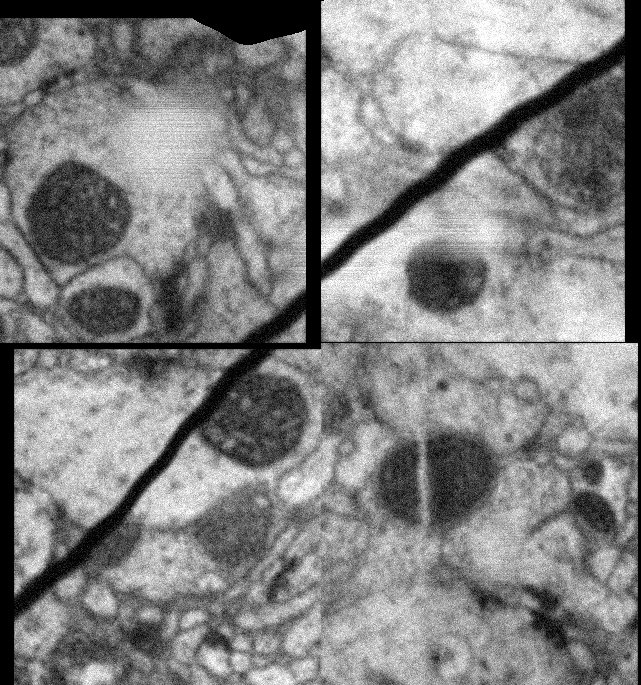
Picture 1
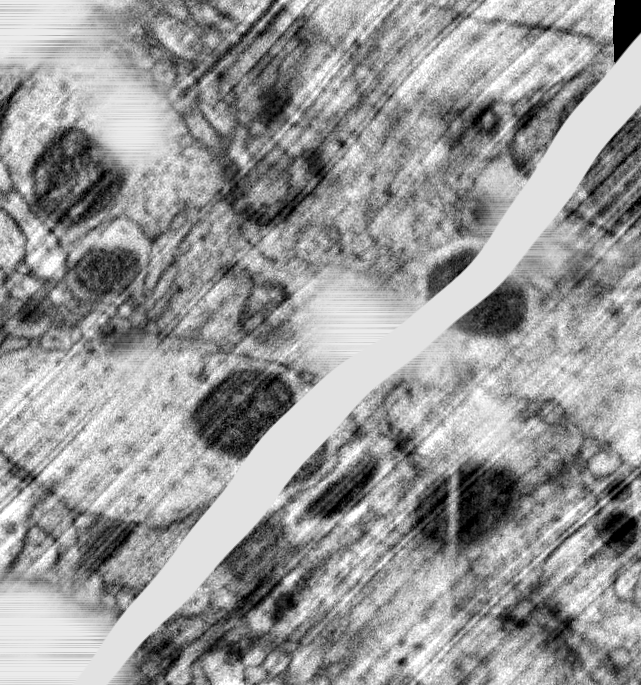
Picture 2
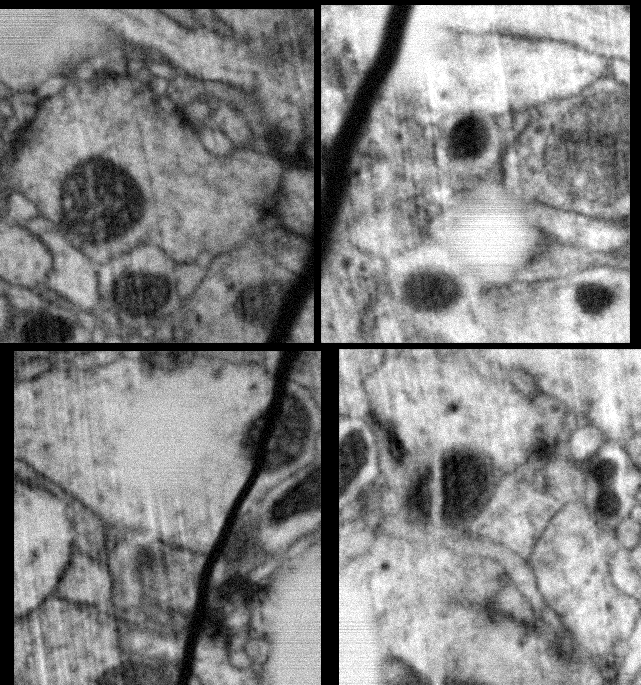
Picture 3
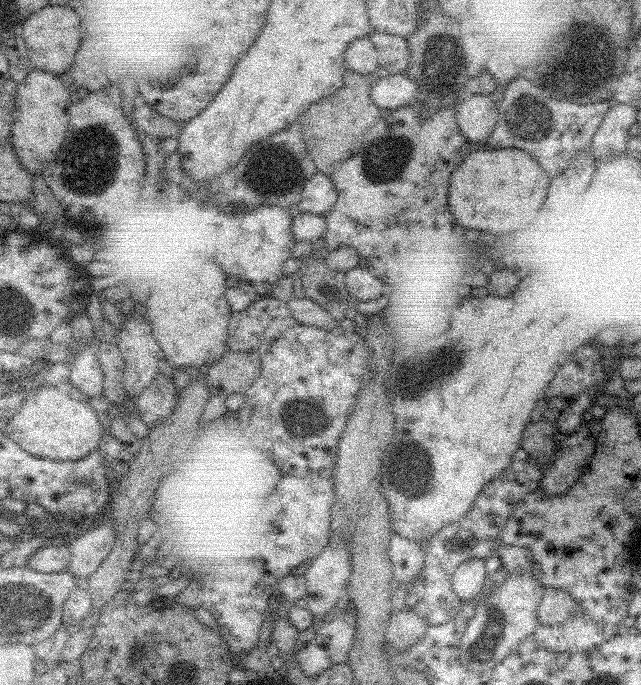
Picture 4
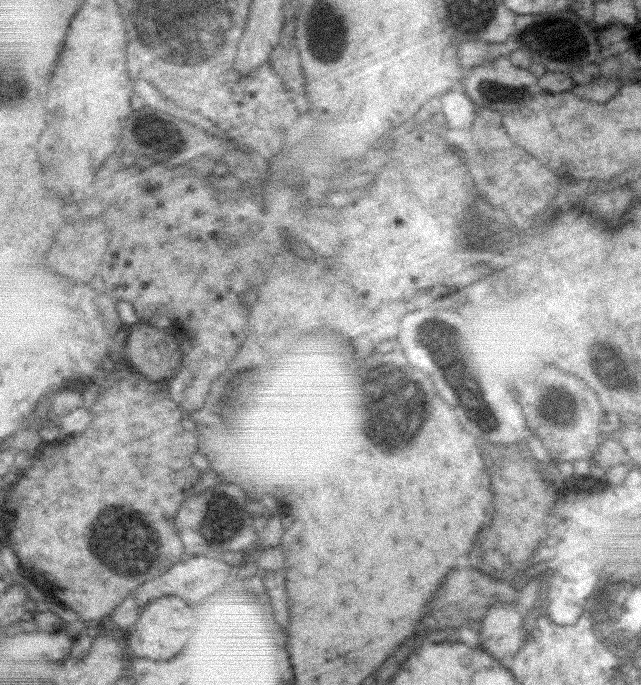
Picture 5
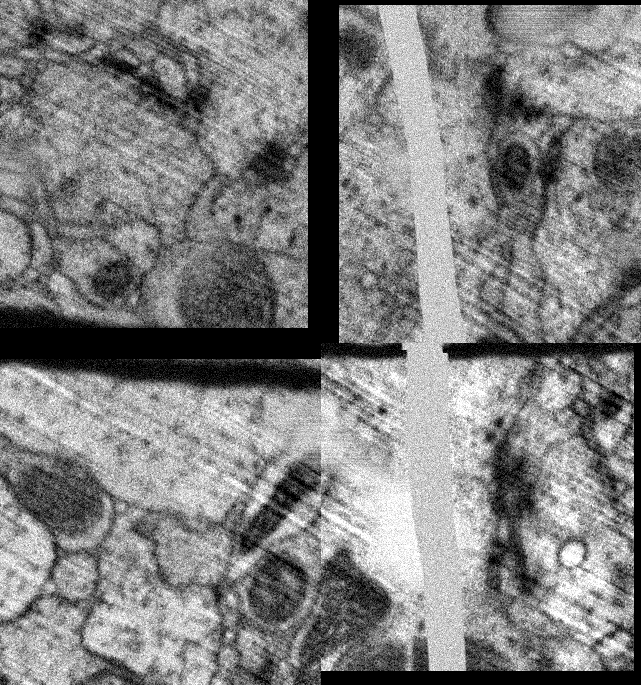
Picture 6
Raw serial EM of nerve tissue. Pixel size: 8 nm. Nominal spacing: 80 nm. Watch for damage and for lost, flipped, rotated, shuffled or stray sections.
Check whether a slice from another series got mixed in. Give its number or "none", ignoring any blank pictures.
4

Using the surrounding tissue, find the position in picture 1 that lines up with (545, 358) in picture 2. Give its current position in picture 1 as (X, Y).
(498, 326)

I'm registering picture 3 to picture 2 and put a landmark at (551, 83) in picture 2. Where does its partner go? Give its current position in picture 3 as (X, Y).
(542, 98)

